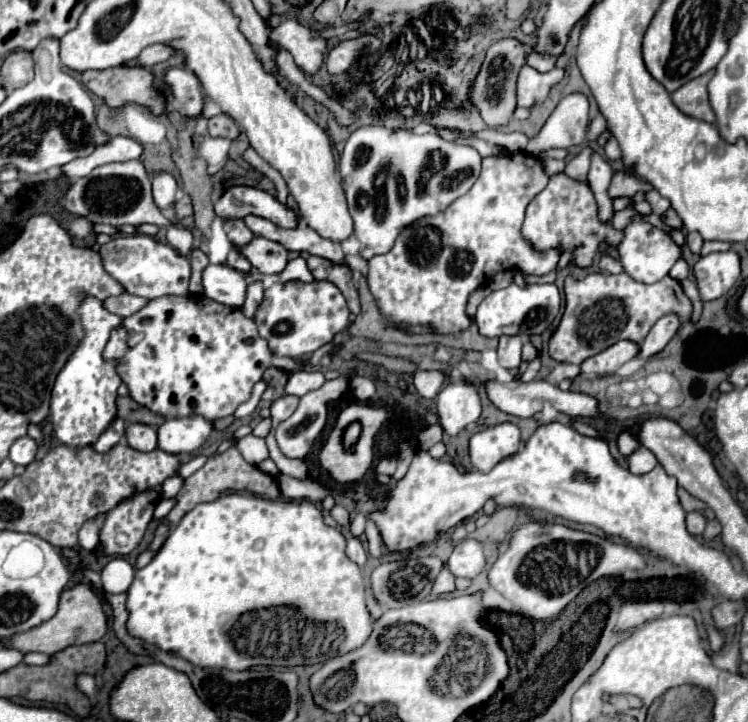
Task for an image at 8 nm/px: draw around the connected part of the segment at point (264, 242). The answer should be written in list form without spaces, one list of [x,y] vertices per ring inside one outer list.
[[[256,237],[250,245],[246,245],[242,253],[262,275],[282,273],[288,265],[288,251],[276,241],[264,237]]]

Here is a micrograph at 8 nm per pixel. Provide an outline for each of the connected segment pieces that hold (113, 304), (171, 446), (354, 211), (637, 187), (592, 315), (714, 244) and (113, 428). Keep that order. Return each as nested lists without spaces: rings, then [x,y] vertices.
[[[122,293],[122,295],[116,295],[116,297],[108,297],[104,301],[104,307],[118,315],[118,317],[128,317],[130,313],[136,313],[138,309],[142,309],[142,305],[146,305],[146,299],[142,297],[134,297],[130,293]]]
[[[182,417],[168,419],[158,427],[158,449],[180,455],[192,453],[210,437],[212,423],[204,417]]]
[[[386,127],[356,129],[348,137],[346,147],[340,155],[340,175],[348,199],[348,209],[354,219],[354,237],[360,241],[360,255],[364,259],[372,259],[374,255],[388,253],[404,227],[408,227],[416,219],[444,211],[452,201],[462,197],[478,179],[480,161],[482,157],[476,149],[454,145],[434,133],[414,135],[404,129]]]
[[[616,171],[614,177],[612,177],[608,195],[612,199],[614,197],[632,197],[638,191],[644,191],[644,185],[642,185],[642,181],[636,175],[626,173],[626,171]]]
[[[592,273],[580,281],[566,277],[564,281],[566,309],[556,331],[550,337],[548,353],[556,361],[580,365],[584,359],[602,353],[610,345],[626,339],[636,345],[644,341],[650,327],[664,315],[678,315],[680,321],[688,321],[692,313],[692,303],[684,295],[678,281],[664,277],[654,285],[640,283],[628,273],[602,275]]]
[[[704,241],[704,247],[702,247],[702,253],[700,255],[708,255],[708,253],[714,253],[714,251],[728,251],[732,245],[726,243],[726,241]]]
[[[114,419],[112,423],[110,423],[110,427],[98,437],[98,441],[92,445],[92,449],[94,451],[98,451],[98,453],[106,453],[108,449],[112,449],[118,441],[122,441],[122,437],[124,437],[124,421],[122,419]]]

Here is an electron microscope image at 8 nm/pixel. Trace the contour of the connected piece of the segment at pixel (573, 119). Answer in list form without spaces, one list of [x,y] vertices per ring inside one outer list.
[[[574,93],[564,97],[554,113],[548,117],[542,131],[526,145],[526,153],[538,157],[540,151],[550,147],[572,147],[582,145],[586,139],[578,137],[578,125],[586,125],[588,101],[584,95]]]

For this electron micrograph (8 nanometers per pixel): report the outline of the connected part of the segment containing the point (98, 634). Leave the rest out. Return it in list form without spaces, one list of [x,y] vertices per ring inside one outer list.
[[[78,583],[72,589],[66,589],[62,593],[58,613],[50,621],[26,631],[26,633],[20,633],[20,635],[14,635],[14,637],[6,639],[6,645],[14,647],[14,649],[20,649],[22,653],[40,651],[40,653],[48,655],[48,653],[54,653],[54,651],[62,651],[70,645],[84,645],[84,643],[99,641],[103,638],[107,629],[108,620],[106,613],[104,613],[104,607],[102,607],[100,595],[96,595],[96,591],[88,583]]]

